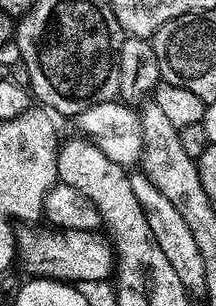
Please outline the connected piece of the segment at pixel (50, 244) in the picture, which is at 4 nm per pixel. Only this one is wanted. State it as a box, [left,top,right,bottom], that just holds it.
[16,226,115,286]

